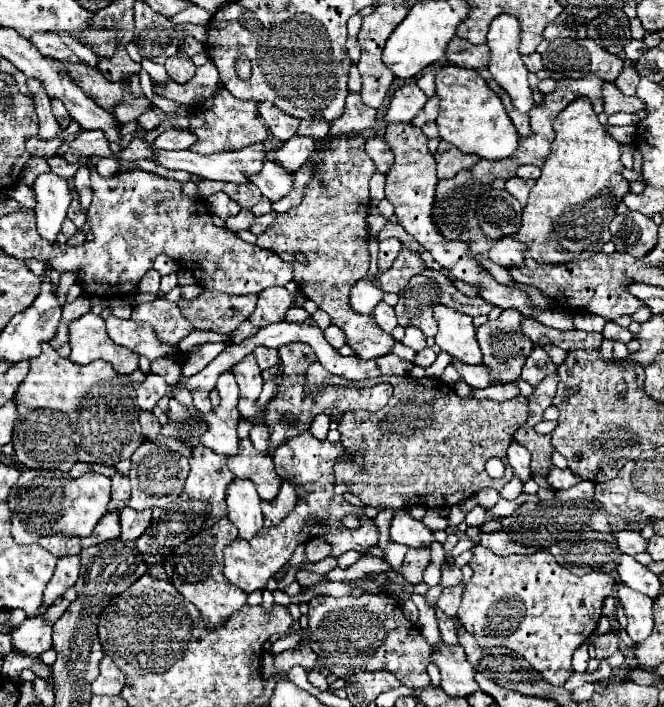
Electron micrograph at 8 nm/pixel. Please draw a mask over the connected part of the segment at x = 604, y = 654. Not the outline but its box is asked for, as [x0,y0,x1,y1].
[595,632,619,660]

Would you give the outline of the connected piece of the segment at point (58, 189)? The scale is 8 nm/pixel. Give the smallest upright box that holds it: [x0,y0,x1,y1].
[31,172,73,242]

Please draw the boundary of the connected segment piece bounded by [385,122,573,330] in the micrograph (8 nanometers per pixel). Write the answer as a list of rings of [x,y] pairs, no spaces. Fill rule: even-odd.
[[[389,124],[387,132],[385,132],[385,142],[391,148],[393,156],[395,156],[395,164],[391,166],[387,180],[385,180],[385,198],[395,206],[395,216],[399,218],[399,224],[407,230],[407,234],[411,234],[427,252],[431,252],[431,256],[435,258],[435,262],[441,264],[441,268],[445,268],[455,280],[463,280],[469,282],[471,286],[477,286],[481,292],[481,298],[485,298],[487,302],[499,306],[499,308],[517,308],[519,312],[523,312],[525,316],[531,316],[539,322],[543,322],[545,326],[551,328],[559,328],[559,330],[567,330],[573,328],[573,320],[571,316],[567,316],[565,312],[557,312],[557,310],[543,310],[543,312],[533,312],[529,310],[527,304],[527,296],[521,290],[515,290],[511,286],[501,286],[487,268],[483,268],[475,256],[469,254],[469,244],[461,242],[461,240],[447,240],[441,230],[435,224],[433,218],[433,208],[435,208],[435,188],[437,188],[437,172],[435,172],[435,158],[427,148],[429,138],[425,134],[421,134],[419,128],[413,128],[411,124]]]

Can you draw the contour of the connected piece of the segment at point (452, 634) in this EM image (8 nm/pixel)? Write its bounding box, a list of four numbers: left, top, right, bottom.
[435,608,459,646]

